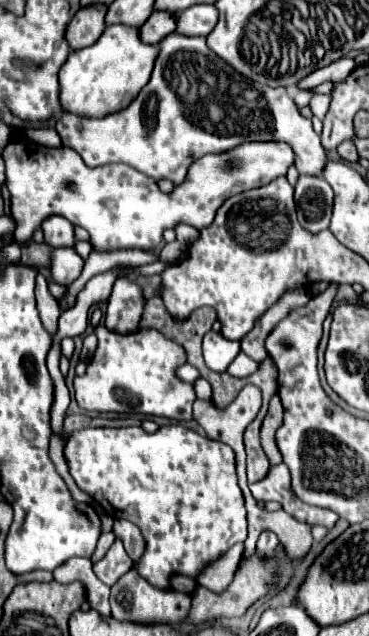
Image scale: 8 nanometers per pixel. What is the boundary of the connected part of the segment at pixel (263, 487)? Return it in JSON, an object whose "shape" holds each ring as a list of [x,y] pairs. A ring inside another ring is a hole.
{"shape":[[[284,463],[272,465],[266,479],[252,483],[250,491],[252,491],[254,499],[260,503],[264,503],[264,501],[280,503],[282,509],[298,521],[306,521],[306,523],[314,521],[314,523],[322,523],[326,527],[334,527],[334,523],[338,521],[338,515],[334,511],[306,505],[294,495],[294,491],[290,489],[290,471]]]}

